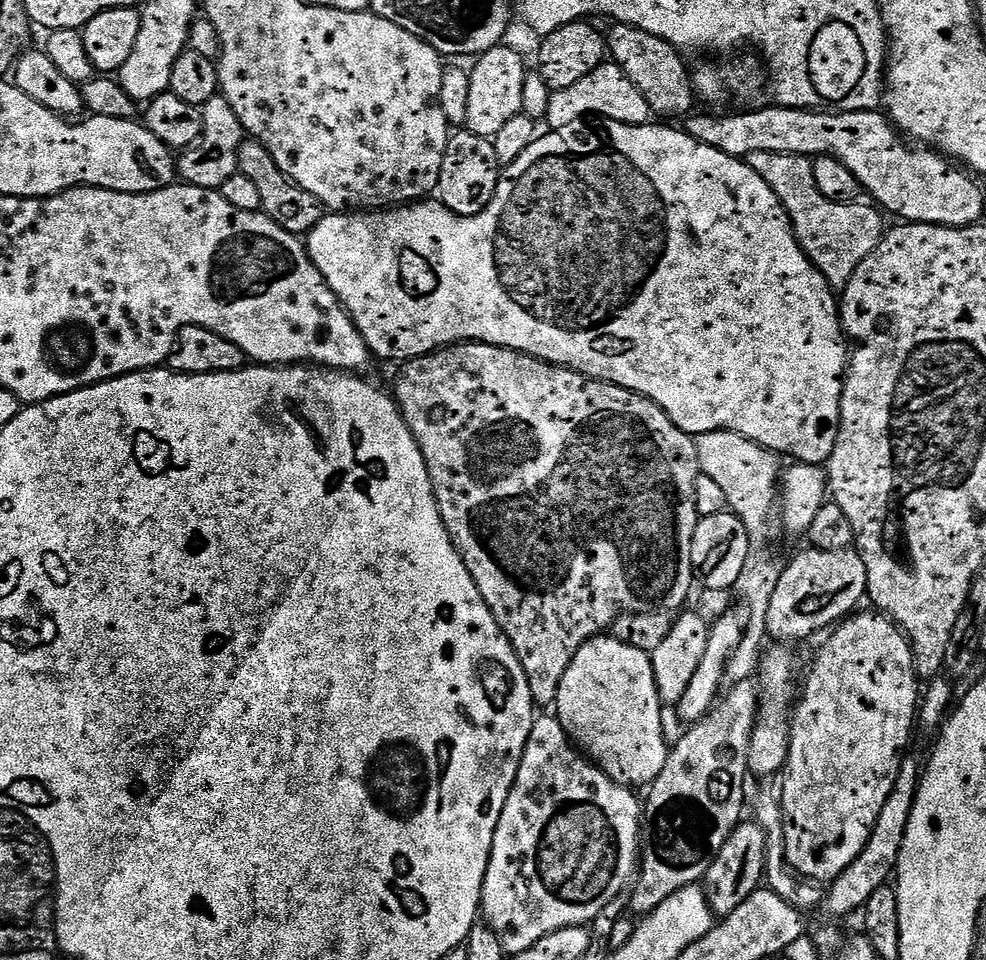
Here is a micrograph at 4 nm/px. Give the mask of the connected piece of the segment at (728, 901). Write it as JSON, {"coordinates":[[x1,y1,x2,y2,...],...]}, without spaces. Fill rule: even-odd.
{"coordinates":[[741,822,730,834,730,838,726,838,718,858,714,858,710,870,702,881,708,905,712,907,717,917,723,918,734,914,734,910,738,910,738,906,742,906,742,902,746,902,746,898,750,898,750,894,754,894,756,889,761,887,766,876,764,863,767,853,764,832,755,822,749,822,749,824]]}

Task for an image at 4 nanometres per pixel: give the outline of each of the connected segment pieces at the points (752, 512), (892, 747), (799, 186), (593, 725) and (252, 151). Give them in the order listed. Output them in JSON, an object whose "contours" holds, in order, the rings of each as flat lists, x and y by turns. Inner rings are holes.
{"contours":[[[707,432,695,437,695,442,701,473,725,492,730,511,738,517,742,526,746,526,746,534,750,538,750,554,746,558,746,566,742,566,742,574,738,574,734,589,735,595,744,599,746,626,738,650,734,650,734,654,730,654,730,662,726,662,724,684,731,686,757,675,762,659,760,647,768,636,768,607,770,598,774,598,774,586,778,586,778,564,776,568,771,552,772,512,774,516,778,504,777,457,737,432]],[[879,610,872,612,857,611,849,615,843,622,837,623,831,629,828,641,820,648,820,653,816,656,816,661,812,664,812,669,808,672,808,681,804,684,804,693,799,693,798,703,794,708,794,715,790,720,790,731,788,733,788,763,783,769,782,802,784,803,784,845,788,864,795,872,799,872,801,877,813,882,831,882,837,880,862,854,862,850,870,842,870,834,878,822,878,814,882,814,882,806,886,806,886,798,890,798,890,790,894,790,896,780,900,777,900,768,906,763,904,751,908,748,908,743,912,740,912,727,915,729,918,724,918,705,922,699,922,684,916,674,916,663,912,653,912,641,901,632,900,627,893,622,890,617,885,616]],[[763,152,750,154,746,162,761,176,766,186,778,194,778,202,782,202,790,218,800,249,807,254,832,289,842,290,850,282,854,270,858,270,858,266,870,258,870,254,884,239,886,223,881,209,871,203,843,204,826,198,826,194,822,194,814,182,814,170,809,157]],[[610,634,595,636,574,654,574,662,570,662,566,674,562,674,554,705,554,715,567,732,568,739,579,745,592,763,615,784,623,784,633,790,639,789,639,784,652,785,666,766,670,744,664,741,663,711,654,682,651,655,618,642]],[[245,138,238,150,238,170,246,174,246,178,251,178,254,186,258,189,258,194,262,198,262,211,265,216,269,216,278,226,282,226,290,234,303,237,311,232,314,226,326,214,324,204,310,190,302,190,293,182,274,158,270,158,270,150,262,146,262,142,251,138]]]}

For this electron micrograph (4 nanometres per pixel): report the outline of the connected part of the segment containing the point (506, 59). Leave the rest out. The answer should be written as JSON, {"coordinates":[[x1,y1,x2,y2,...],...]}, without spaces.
{"coordinates":[[492,48,471,65,470,102,466,109,467,131,479,136,493,137,510,122,510,118,522,113,522,86,526,75,524,60,512,48]]}

